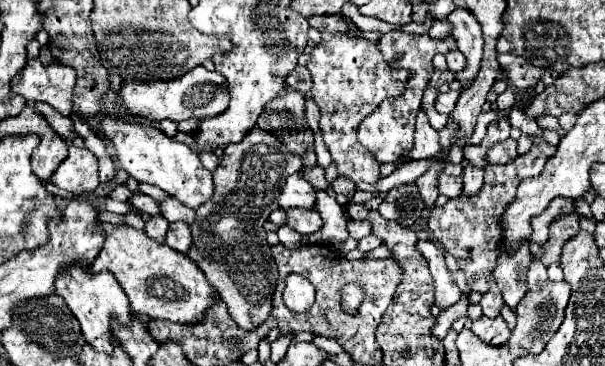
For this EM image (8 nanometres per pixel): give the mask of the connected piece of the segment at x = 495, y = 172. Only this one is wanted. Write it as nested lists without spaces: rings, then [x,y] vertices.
[[[513,108],[509,112],[509,122],[513,128],[519,128],[523,134],[527,134],[533,140],[533,146],[527,154],[517,156],[505,166],[485,166],[485,184],[481,191],[475,196],[461,195],[454,199],[449,199],[445,206],[435,206],[431,208],[429,214],[429,230],[433,232],[435,240],[449,250],[459,264],[459,270],[465,274],[467,284],[471,290],[485,294],[489,290],[489,274],[493,272],[497,258],[507,250],[509,254],[515,252],[515,246],[505,246],[503,244],[503,230],[501,230],[501,218],[505,214],[507,204],[515,200],[517,186],[523,178],[529,176],[539,176],[543,172],[545,162],[555,156],[555,146],[547,144],[543,138],[543,130],[537,126],[533,118],[527,118],[521,108]]]

